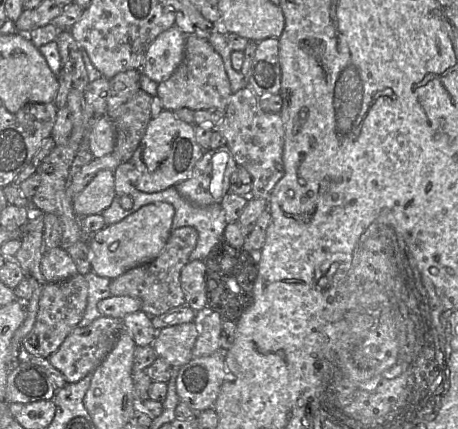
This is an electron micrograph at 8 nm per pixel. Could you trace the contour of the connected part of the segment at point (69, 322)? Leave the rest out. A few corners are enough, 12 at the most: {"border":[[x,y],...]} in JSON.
{"border":[[84,275],[44,285],[24,356],[49,358],[83,319]]}

